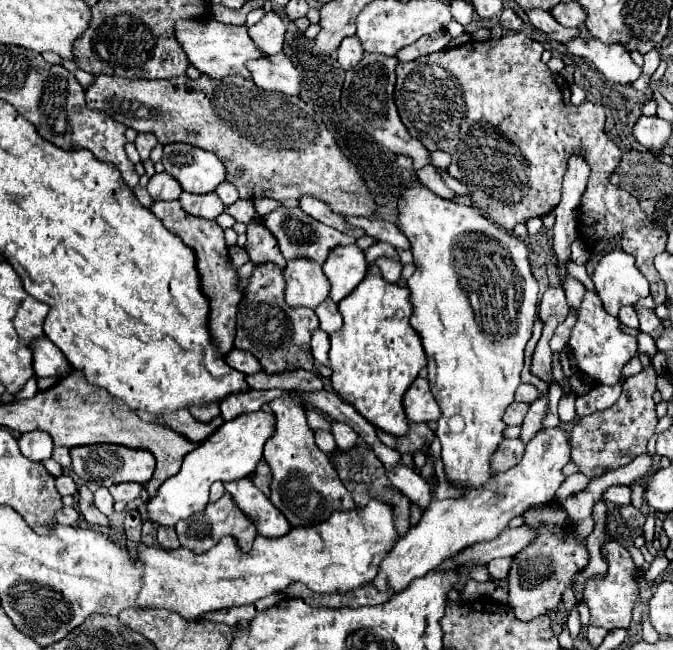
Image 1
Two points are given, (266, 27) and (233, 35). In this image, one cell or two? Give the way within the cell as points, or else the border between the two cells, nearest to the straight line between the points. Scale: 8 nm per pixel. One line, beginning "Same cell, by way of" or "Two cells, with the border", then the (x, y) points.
Two cells, with the border (248, 29), (248, 31), (250, 32), (250, 37), (255, 41), (257, 48), (259, 48), (259, 50), (261, 50), (261, 52), (263, 52), (264, 55)

